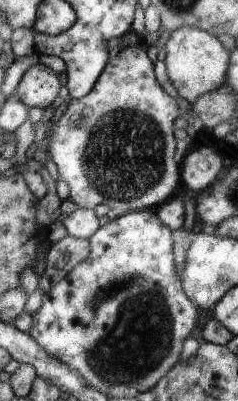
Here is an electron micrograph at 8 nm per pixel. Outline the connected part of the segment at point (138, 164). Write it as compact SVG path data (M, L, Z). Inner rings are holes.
M131 30L121 35L121 37L113 38L113 43L132 43L124 47L120 52L109 58L105 71L99 77L96 86L82 98L69 97L66 108L64 109L57 128L51 138L50 144L47 146L46 152L50 155L59 168L59 175L67 183L69 187L69 199L73 200L80 208L95 209L99 205L107 205L111 209L118 207L124 209L125 213L133 210L156 209L164 204L167 200L179 195L182 192L182 166L181 163L175 161L175 149L177 149L177 139L175 139L175 119L181 116L182 111L177 105L177 98L169 95L156 76L156 64L149 59L147 53L148 44L145 38L136 34Z

